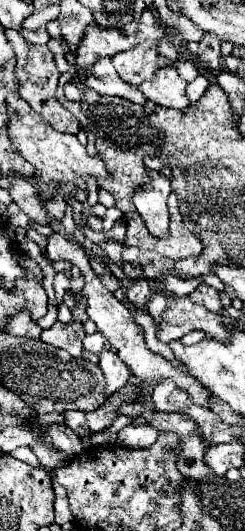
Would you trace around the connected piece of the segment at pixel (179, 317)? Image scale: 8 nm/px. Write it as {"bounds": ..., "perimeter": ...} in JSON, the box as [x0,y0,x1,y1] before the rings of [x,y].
{"bounds":[154,297,228,343],"perimeter":[[[168,297],[166,311],[162,313],[162,321],[154,321],[156,337],[162,343],[170,343],[172,339],[180,339],[192,329],[202,329],[212,339],[228,339],[228,327],[222,319],[222,313],[212,313],[200,305],[196,305],[190,297]]]}

